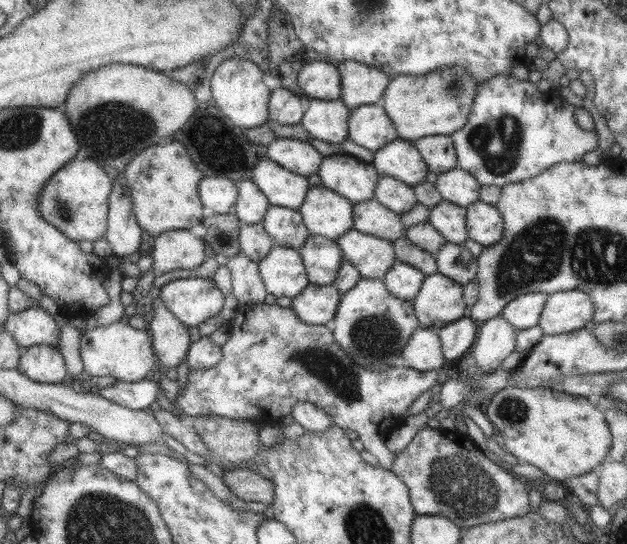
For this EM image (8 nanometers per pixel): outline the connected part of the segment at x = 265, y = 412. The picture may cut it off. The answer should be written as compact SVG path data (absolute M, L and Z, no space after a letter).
M247 303L240 304L237 307L235 316L228 320L226 323L227 330L229 332L229 338L226 343L221 346L221 357L220 360L212 367L205 369L190 369L187 372L186 383L184 388L178 389L175 396L175 404L177 412L182 415L187 420L190 420L196 416L208 416L216 415L221 417L226 417L236 420L250 420L261 425L274 424L274 419L282 419L286 414L291 414L291 408L297 402L310 402L321 408L326 414L330 415L333 420L333 424L339 426L341 429L354 430L357 434L357 438L363 444L363 450L367 450L376 460L378 461L379 467L384 470L391 470L392 465L388 466L388 462L393 462L394 455L384 446L384 439L387 437L389 431L396 425L402 422L405 418L406 409L426 390L432 388L438 383L437 371L427 370L427 371L417 371L410 367L388 367L386 370L380 370L374 372L373 370L368 370L366 368L360 368L358 364L354 364L340 348L338 344L334 341L332 333L324 325L311 325L304 324L301 320L298 320L296 313L291 309L291 307L280 307L276 303L271 305L265 305L262 303Z

